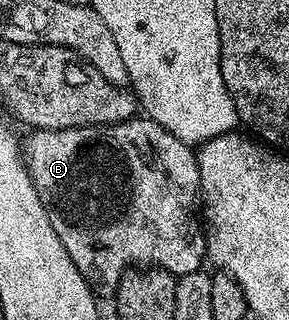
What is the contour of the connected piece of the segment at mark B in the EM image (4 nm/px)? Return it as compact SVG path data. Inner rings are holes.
M135 116L125 122L120 122L112 126L73 126L63 130L35 130L31 129L30 134L20 146L22 161L26 164L26 170L30 174L32 184L40 196L40 200L45 204L50 213L50 223L60 236L60 244L72 256L72 264L80 268L80 276L90 285L91 290L99 295L113 295L118 288L118 281L124 276L124 271L132 262L151 262L149 265L154 268L169 270L175 276L190 274L198 265L202 258L207 257L206 235L200 232L200 222L194 219L194 214L190 209L194 206L194 198L199 197L200 187L198 184L198 159L195 151L187 143L181 142L172 132L168 132L160 124L156 124L151 118L145 116Z

